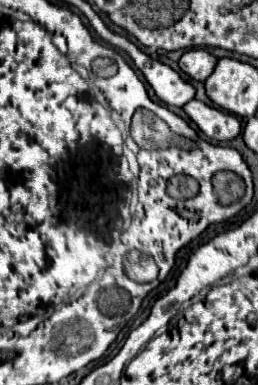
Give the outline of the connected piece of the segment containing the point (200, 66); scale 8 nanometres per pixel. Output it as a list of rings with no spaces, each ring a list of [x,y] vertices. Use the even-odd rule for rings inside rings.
[[[188,49],[188,51],[180,57],[178,65],[180,65],[180,69],[182,69],[186,75],[190,75],[192,79],[196,79],[196,81],[206,81],[206,79],[210,77],[210,73],[214,71],[216,61],[218,61],[218,59],[216,59],[212,53],[208,53],[206,49]]]

